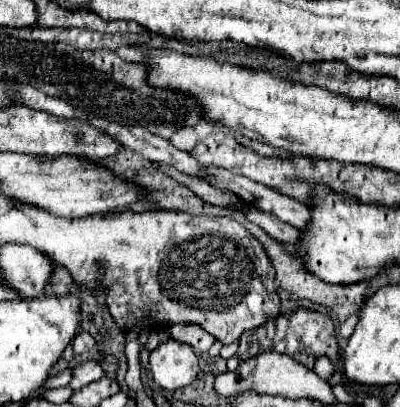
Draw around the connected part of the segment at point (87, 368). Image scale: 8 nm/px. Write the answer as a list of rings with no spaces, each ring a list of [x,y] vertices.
[[[88,360],[88,362],[82,362],[82,364],[78,364],[78,366],[74,368],[74,376],[72,376],[70,386],[72,386],[74,390],[80,390],[80,388],[84,388],[86,384],[90,384],[90,382],[102,378],[102,376],[104,376],[104,370],[100,368],[100,364],[98,364],[96,360]]]

